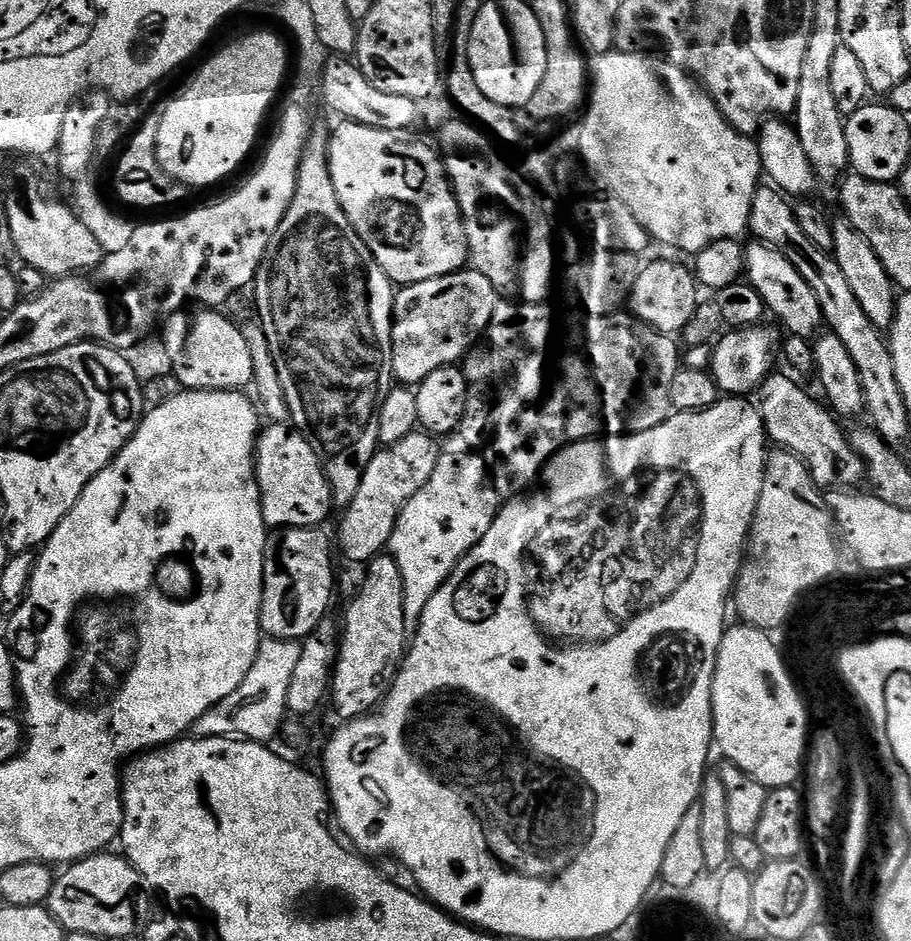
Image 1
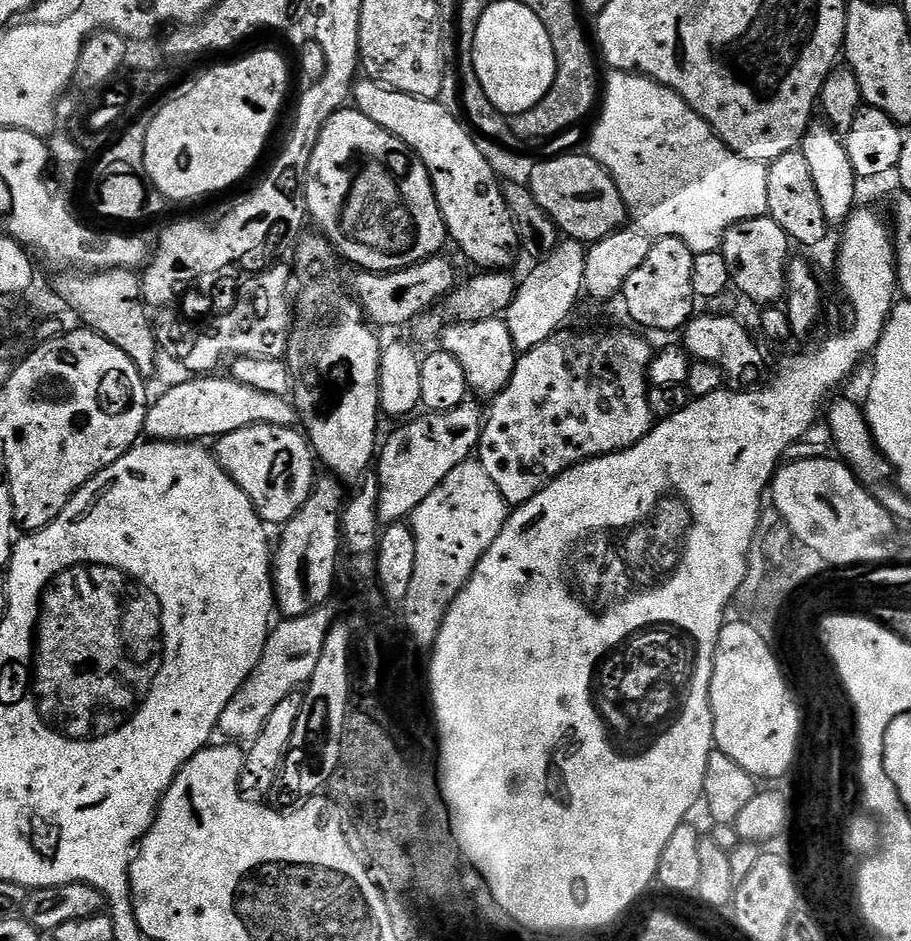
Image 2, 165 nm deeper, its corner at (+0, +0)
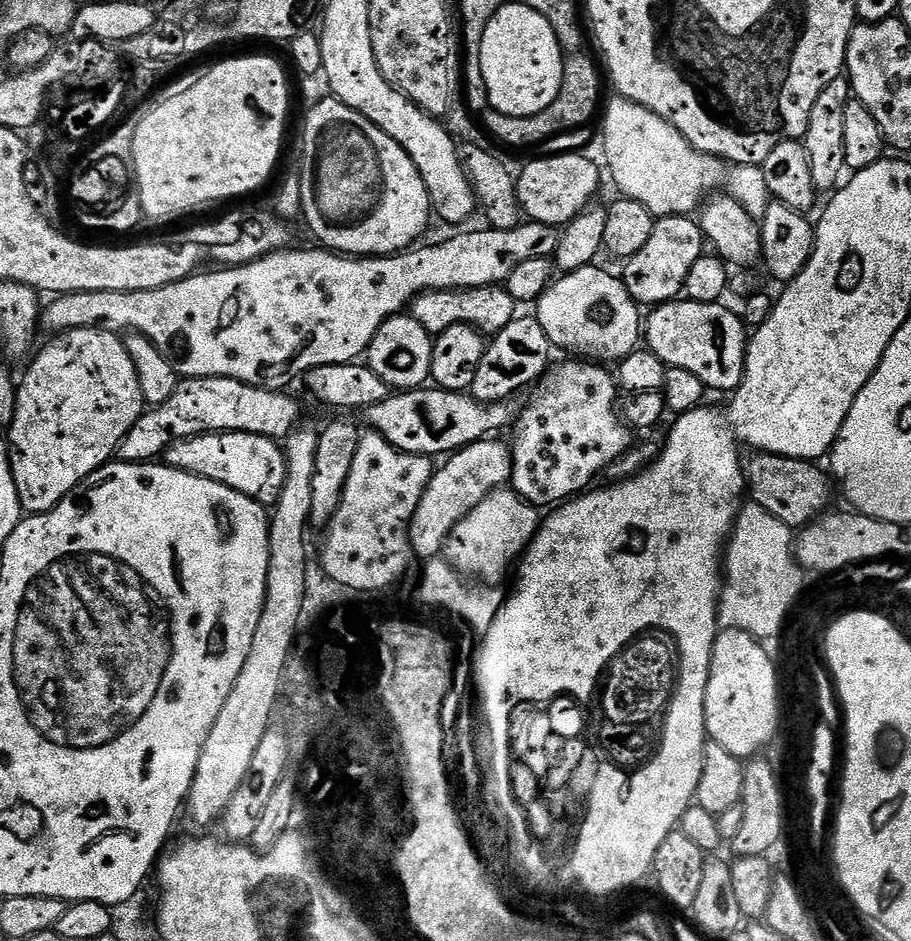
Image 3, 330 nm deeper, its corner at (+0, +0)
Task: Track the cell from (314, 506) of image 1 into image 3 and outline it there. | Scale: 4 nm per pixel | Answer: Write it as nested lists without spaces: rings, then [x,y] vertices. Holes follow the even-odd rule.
[[[207,432],[205,436],[179,440],[177,444],[171,444],[162,460],[169,468],[230,486],[230,490],[246,494],[265,506],[275,505],[286,478],[283,447],[265,436],[245,432]]]

